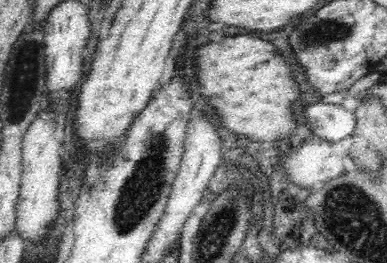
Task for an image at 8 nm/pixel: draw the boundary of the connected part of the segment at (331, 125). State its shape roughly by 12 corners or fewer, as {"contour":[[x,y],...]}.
{"contour":[[318,101],[304,109],[315,137],[351,138],[355,111]]}

